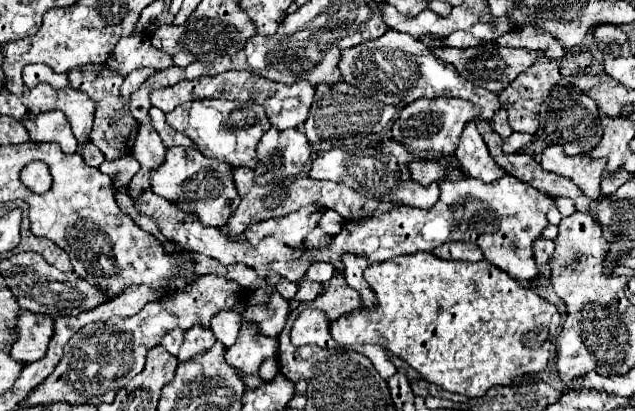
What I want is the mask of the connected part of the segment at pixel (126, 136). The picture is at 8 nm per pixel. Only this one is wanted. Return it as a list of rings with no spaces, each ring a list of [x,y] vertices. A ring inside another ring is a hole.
[[[87,65],[87,67],[77,67],[69,71],[71,75],[71,87],[85,91],[95,103],[97,103],[97,111],[95,111],[93,128],[91,131],[91,143],[95,147],[99,147],[99,151],[105,155],[105,159],[119,159],[123,155],[129,155],[137,137],[137,121],[133,119],[133,115],[129,113],[129,103],[127,99],[121,97],[119,87],[123,83],[123,75],[111,71],[107,65]]]

